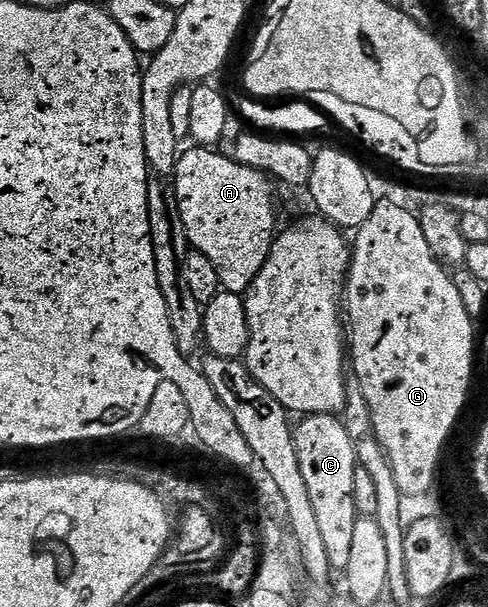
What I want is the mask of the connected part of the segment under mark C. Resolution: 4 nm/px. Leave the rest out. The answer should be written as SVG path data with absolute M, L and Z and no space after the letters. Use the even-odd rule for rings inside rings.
M308 415L302 422L293 431L301 473L305 477L305 485L309 485L309 501L313 501L321 538L325 540L325 553L329 553L332 568L343 573L353 550L353 528L361 517L353 497L353 481L359 468L357 453L342 418Z

